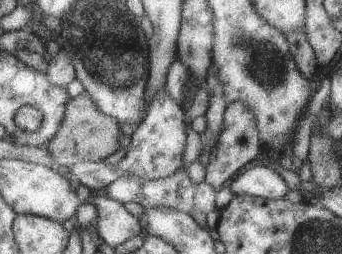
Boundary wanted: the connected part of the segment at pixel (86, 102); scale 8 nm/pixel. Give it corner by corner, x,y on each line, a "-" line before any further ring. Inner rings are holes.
86,90
70,99
61,130
52,141
48,142
49,151
55,157
57,168
67,171
75,163
102,161
113,155
121,147
121,137
123,137
119,124
117,119
106,115
97,107
95,99

